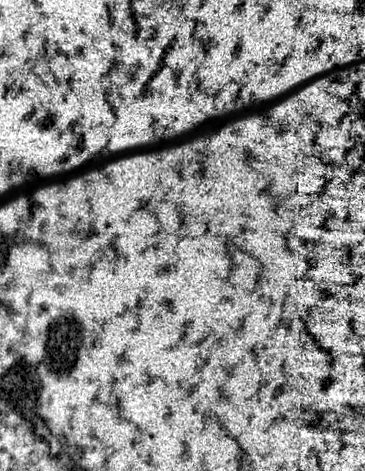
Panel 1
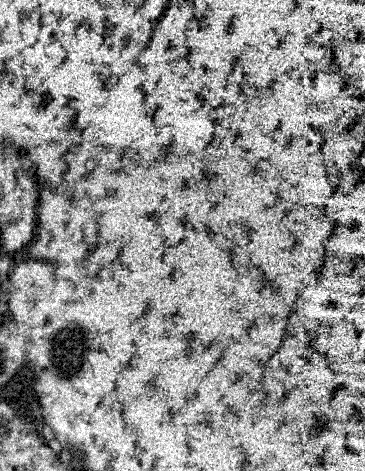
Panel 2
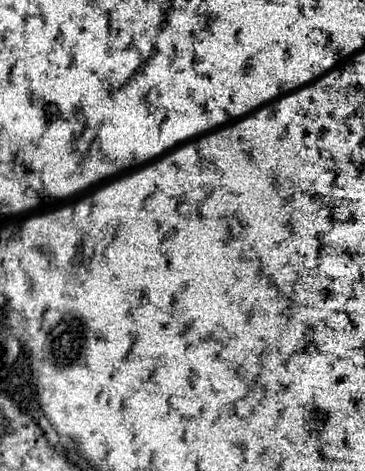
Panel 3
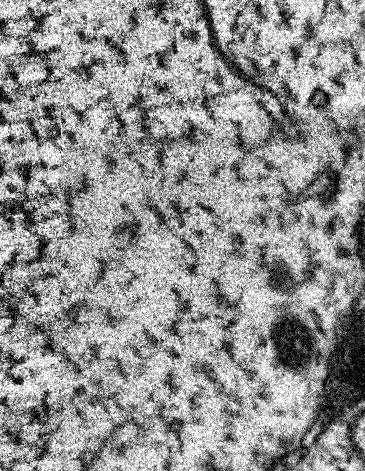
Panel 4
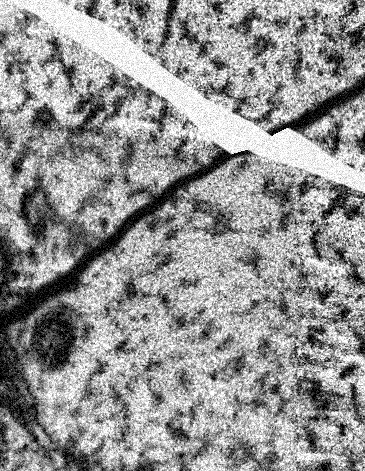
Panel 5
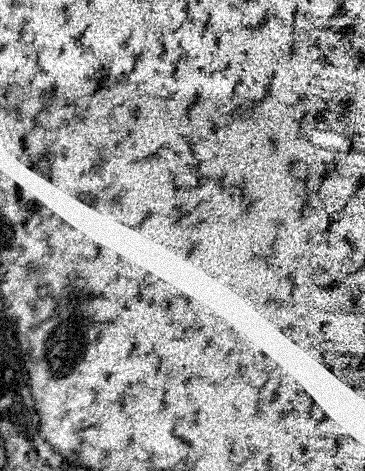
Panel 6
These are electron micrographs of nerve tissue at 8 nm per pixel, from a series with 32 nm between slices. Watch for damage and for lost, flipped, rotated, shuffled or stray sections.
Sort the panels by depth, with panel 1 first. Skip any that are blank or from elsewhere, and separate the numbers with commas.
1, 2, 3, 4, 5, 6

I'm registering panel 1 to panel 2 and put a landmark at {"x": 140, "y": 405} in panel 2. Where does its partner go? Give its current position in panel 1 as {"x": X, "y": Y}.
{"x": 136, "y": 396}

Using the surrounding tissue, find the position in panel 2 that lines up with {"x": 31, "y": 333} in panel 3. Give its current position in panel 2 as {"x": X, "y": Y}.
{"x": 34, "y": 339}

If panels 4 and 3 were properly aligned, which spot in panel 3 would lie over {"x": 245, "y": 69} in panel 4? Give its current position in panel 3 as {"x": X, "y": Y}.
{"x": 123, "y": 77}

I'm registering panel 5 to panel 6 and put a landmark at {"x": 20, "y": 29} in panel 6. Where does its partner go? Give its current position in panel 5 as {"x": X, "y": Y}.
{"x": 10, "y": 59}

